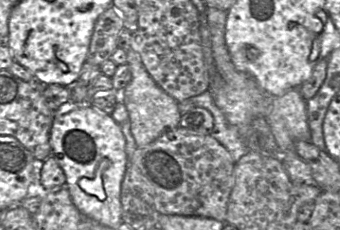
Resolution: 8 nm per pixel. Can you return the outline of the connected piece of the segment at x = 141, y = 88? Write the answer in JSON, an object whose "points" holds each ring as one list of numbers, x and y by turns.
{"points":[[131,49,127,52,127,56,127,64,130,67,132,78,122,92,123,103,128,111,131,132,136,145,144,147,164,132,180,126,182,115,178,108,178,102,154,81,146,70,140,55]]}

